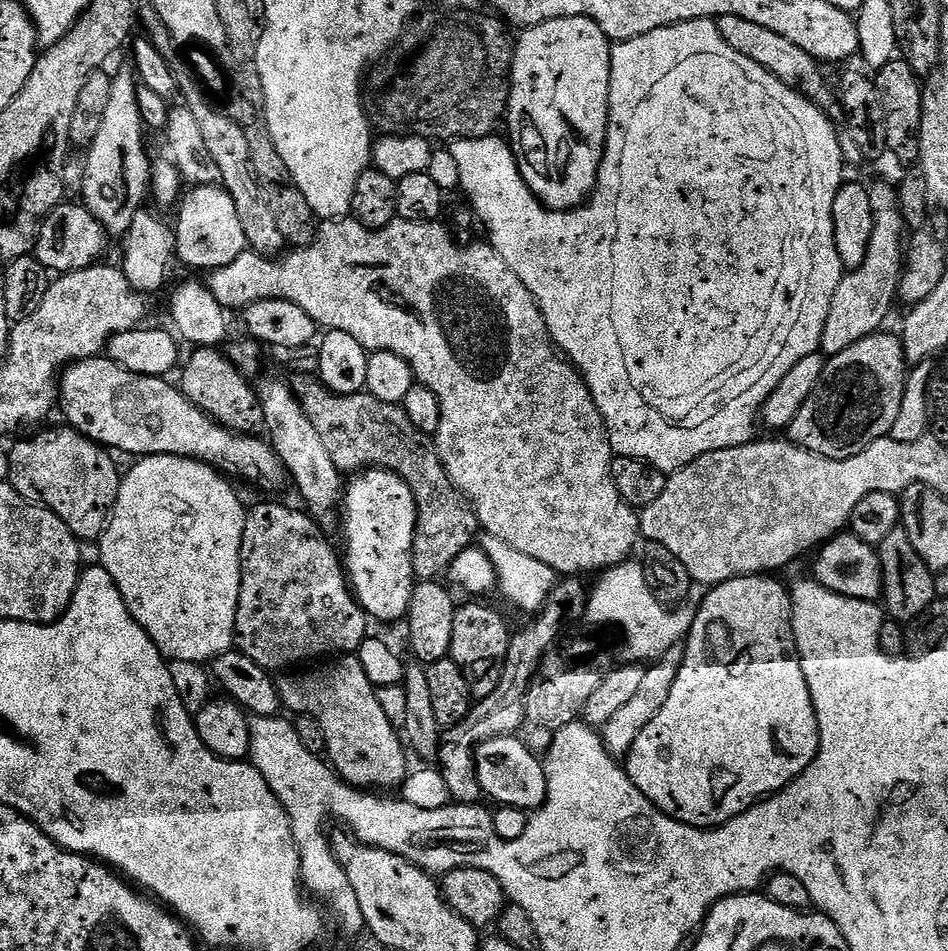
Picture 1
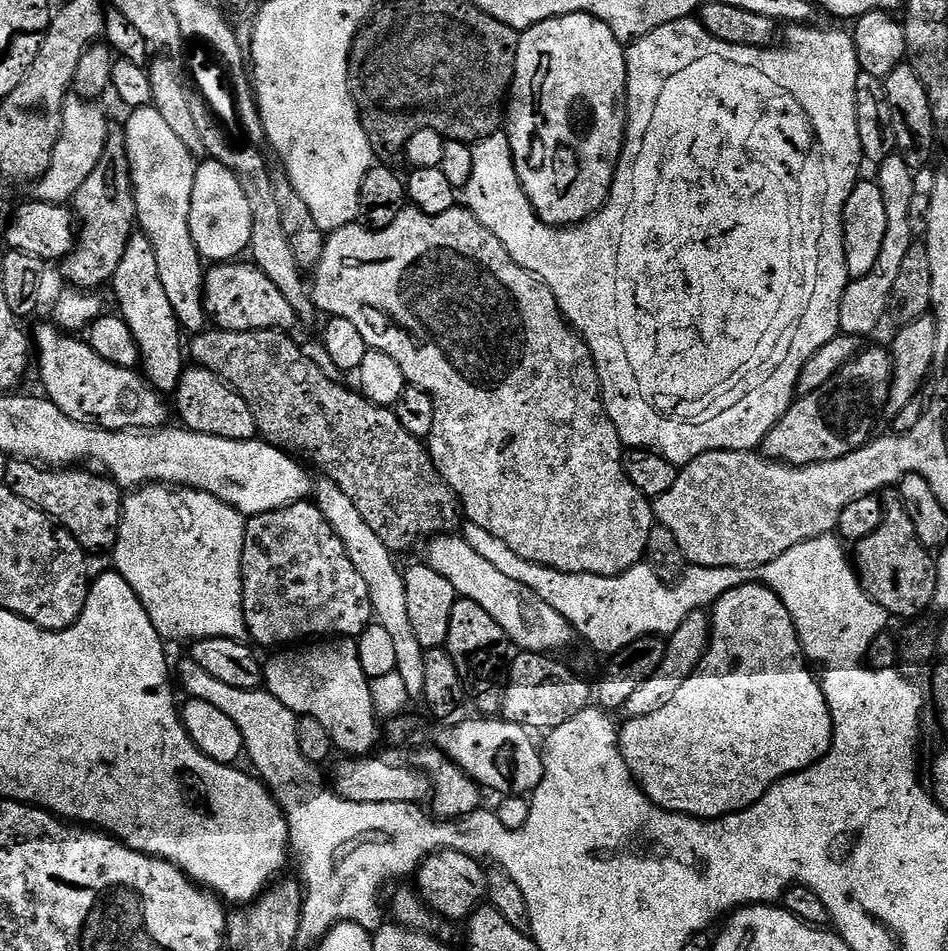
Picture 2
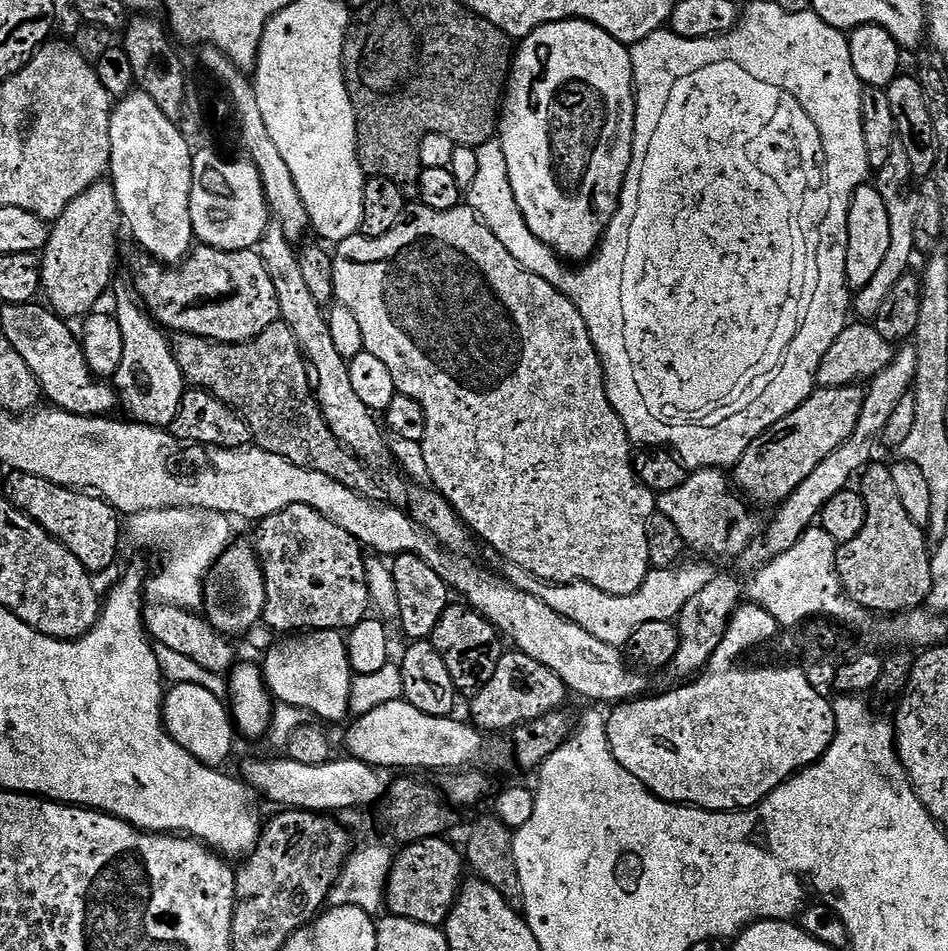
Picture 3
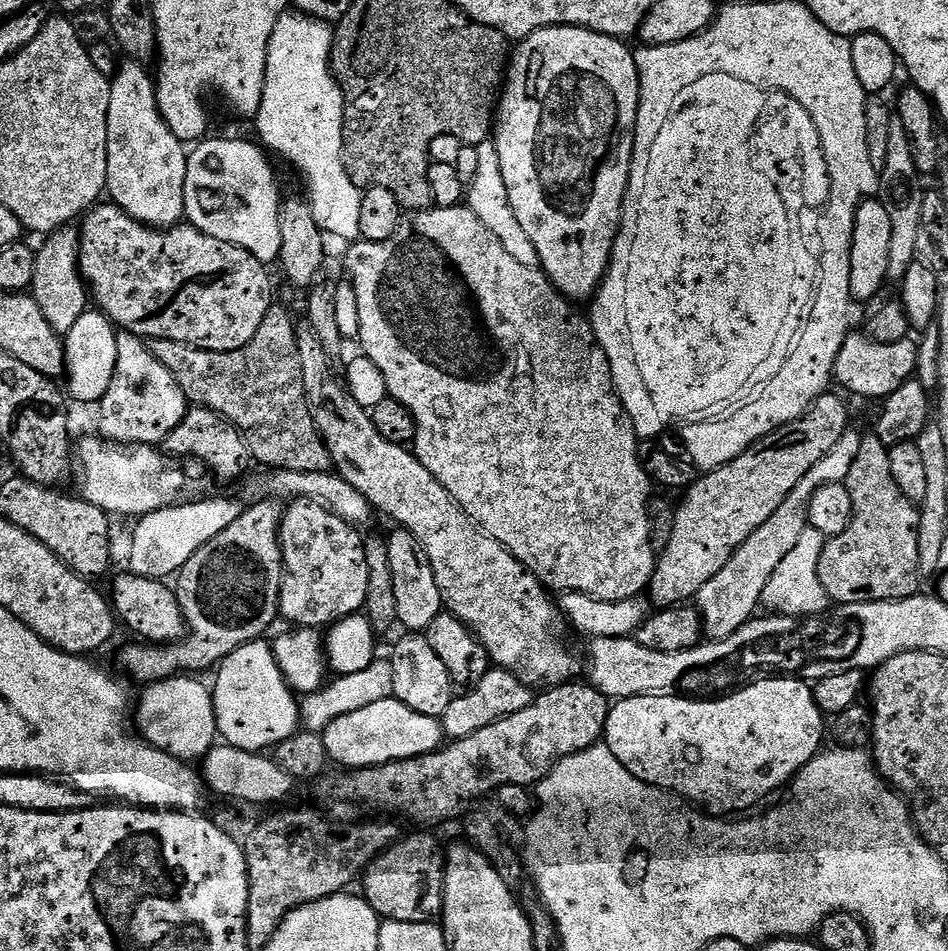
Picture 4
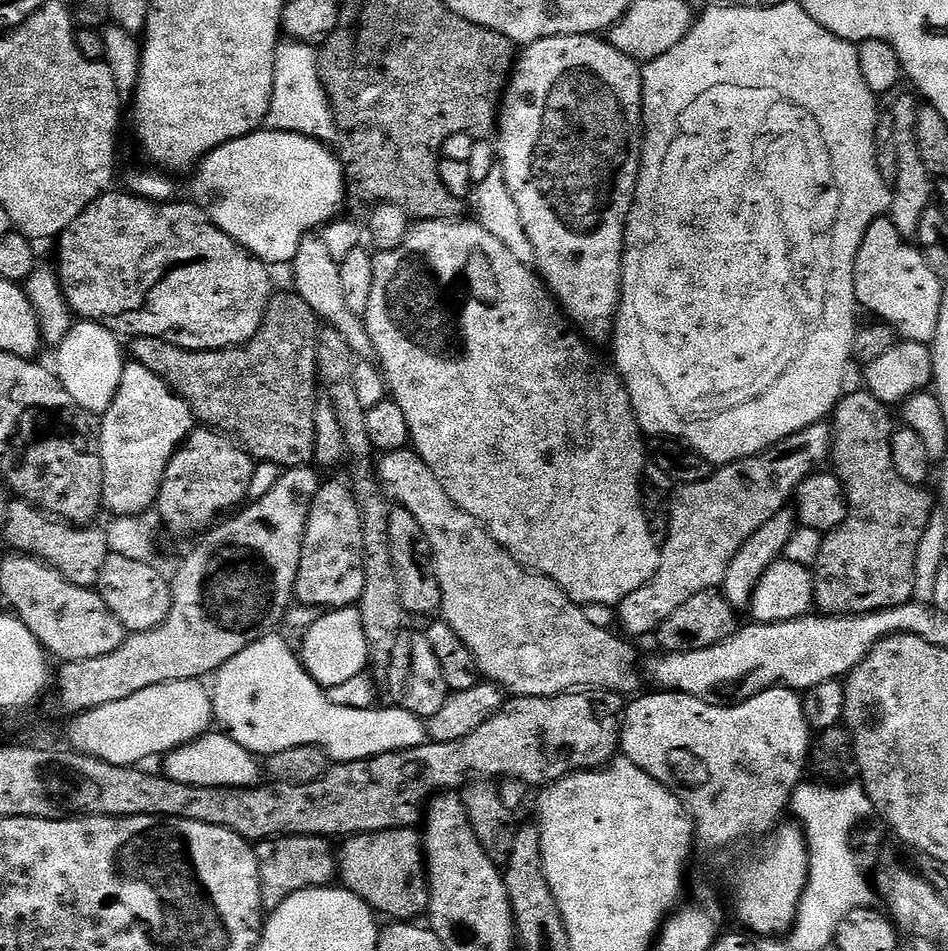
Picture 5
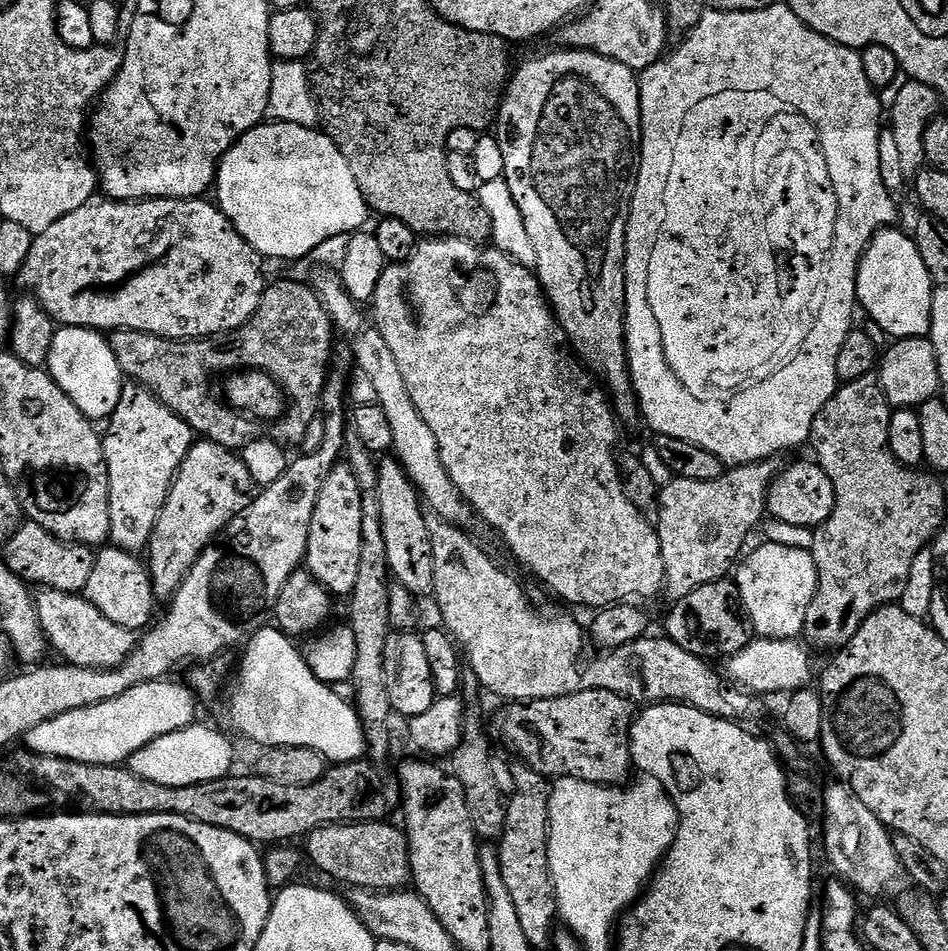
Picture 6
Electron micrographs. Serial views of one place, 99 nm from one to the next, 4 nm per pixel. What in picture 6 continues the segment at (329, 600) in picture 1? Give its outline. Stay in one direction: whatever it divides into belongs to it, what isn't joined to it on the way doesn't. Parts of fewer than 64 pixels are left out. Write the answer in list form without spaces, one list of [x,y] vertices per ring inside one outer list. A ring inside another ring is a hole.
[[[337,466],[330,470],[330,478],[326,478],[322,486],[322,494],[318,494],[318,506],[314,506],[314,518],[310,522],[310,538],[308,539],[308,554],[306,557],[307,571],[333,597],[351,597],[354,586],[358,582],[360,555],[362,554],[362,490],[358,486],[358,478],[347,466]]]

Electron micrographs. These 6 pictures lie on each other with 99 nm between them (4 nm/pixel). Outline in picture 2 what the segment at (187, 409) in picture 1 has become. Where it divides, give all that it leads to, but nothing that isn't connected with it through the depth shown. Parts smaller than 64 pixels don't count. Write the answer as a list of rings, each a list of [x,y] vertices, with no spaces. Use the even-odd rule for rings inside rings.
[[[48,322],[48,324],[40,324],[36,328],[36,336],[34,332],[34,360],[40,363],[40,380],[44,383],[44,389],[42,389],[43,395],[47,399],[54,402],[54,406],[58,406],[58,410],[62,410],[62,414],[66,414],[66,418],[74,418],[81,422],[90,422],[95,428],[105,428],[111,432],[135,432],[137,430],[155,430],[157,428],[163,428],[169,423],[168,412],[170,416],[170,404],[168,404],[163,395],[157,392],[143,375],[139,371],[131,368],[119,368],[114,366],[110,362],[106,362],[106,358],[102,358],[92,347],[89,346],[87,339],[81,338],[76,334],[65,334],[61,329],[57,328],[55,323]]]

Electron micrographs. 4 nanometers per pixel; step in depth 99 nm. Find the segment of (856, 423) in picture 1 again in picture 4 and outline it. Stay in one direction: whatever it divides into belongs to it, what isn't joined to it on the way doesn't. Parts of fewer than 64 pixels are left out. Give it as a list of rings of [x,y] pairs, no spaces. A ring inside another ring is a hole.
[[[833,394],[819,396],[812,404],[812,409],[802,418],[782,426],[776,432],[762,437],[756,444],[750,446],[748,452],[743,452],[734,462],[730,462],[721,468],[715,468],[713,472],[706,472],[700,479],[683,493],[684,501],[676,508],[674,518],[674,534],[668,547],[659,553],[656,569],[652,575],[650,593],[652,600],[656,603],[657,609],[675,608],[685,602],[696,598],[702,586],[730,562],[732,555],[736,553],[736,548],[786,502],[786,494],[798,486],[798,482],[809,470],[814,470],[814,466],[821,460],[831,448],[838,446],[838,442],[850,431],[848,424],[848,408]]]

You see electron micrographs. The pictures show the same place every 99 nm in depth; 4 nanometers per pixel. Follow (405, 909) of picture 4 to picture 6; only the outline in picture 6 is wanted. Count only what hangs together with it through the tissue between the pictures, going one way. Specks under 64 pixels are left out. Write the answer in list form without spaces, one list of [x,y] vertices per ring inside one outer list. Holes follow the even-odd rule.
[[[382,820],[364,824],[327,824],[315,828],[306,837],[308,856],[320,872],[332,880],[348,884],[349,889],[368,888],[372,892],[395,892],[411,881],[408,833],[403,827]]]

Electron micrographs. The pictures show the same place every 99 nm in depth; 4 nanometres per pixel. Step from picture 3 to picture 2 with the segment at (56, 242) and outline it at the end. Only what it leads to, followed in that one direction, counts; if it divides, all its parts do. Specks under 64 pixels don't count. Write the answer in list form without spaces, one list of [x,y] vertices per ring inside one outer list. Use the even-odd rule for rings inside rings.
[[[109,131],[106,150],[102,150],[102,158],[98,166],[94,166],[94,174],[90,174],[90,178],[82,182],[78,194],[74,197],[75,204],[78,239],[71,254],[62,261],[64,276],[71,287],[100,290],[96,288],[102,287],[103,284],[104,287],[111,285],[118,265],[122,262],[122,254],[126,254],[126,242],[130,242],[138,228],[132,171],[128,165],[123,131]]]

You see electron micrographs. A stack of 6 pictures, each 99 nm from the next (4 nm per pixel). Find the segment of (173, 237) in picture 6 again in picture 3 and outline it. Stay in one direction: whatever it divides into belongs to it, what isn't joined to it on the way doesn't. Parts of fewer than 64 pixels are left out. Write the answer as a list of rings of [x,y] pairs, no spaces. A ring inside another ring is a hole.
[[[200,246],[189,255],[183,265],[184,272],[176,272],[180,270],[161,264],[147,254],[141,257],[132,268],[133,274],[140,279],[139,299],[148,315],[169,333],[201,336],[216,344],[245,344],[262,334],[266,326],[280,320],[278,294],[274,294],[274,282],[270,282],[270,274],[266,274],[266,266],[262,266],[259,251],[227,252],[221,248]]]

